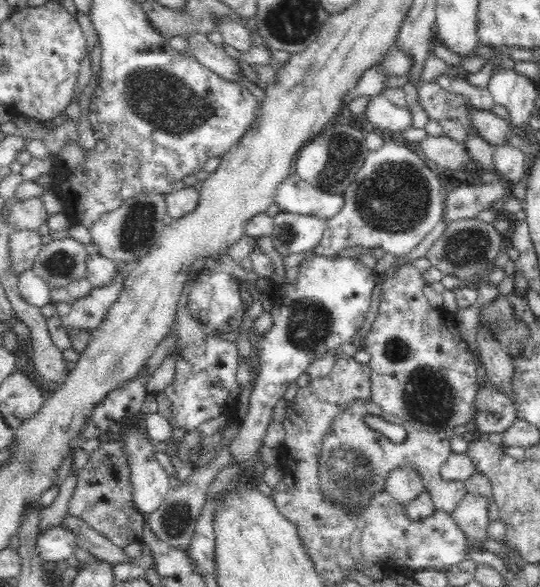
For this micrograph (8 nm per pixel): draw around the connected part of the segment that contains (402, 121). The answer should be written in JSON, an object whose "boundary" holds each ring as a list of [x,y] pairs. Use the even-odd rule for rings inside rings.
{"boundary":[[[375,94],[367,100],[365,118],[383,131],[394,134],[411,126],[412,114],[407,109],[393,105],[384,94]]]}

